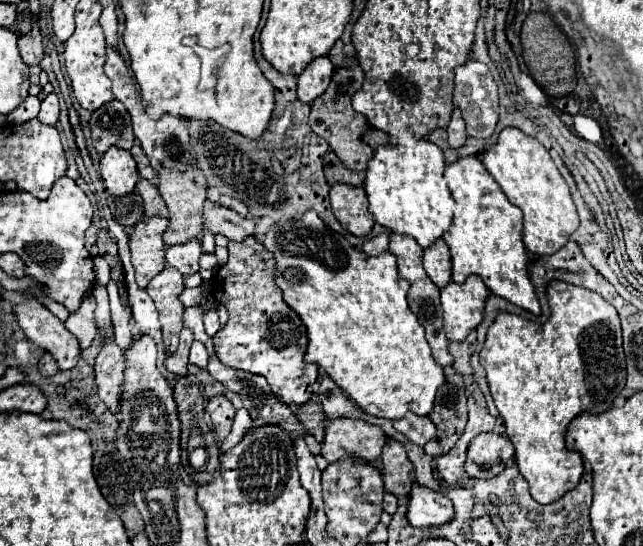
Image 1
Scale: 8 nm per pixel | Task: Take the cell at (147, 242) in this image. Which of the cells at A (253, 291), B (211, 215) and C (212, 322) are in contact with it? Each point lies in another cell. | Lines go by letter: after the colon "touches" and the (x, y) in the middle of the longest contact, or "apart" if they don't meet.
A: apart
B: apart
C: apart

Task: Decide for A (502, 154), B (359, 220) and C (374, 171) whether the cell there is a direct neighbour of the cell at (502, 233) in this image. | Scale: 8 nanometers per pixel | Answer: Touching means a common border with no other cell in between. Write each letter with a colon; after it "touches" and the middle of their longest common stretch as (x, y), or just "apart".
A: touches (506, 198)
B: apart
C: touches (452, 198)

